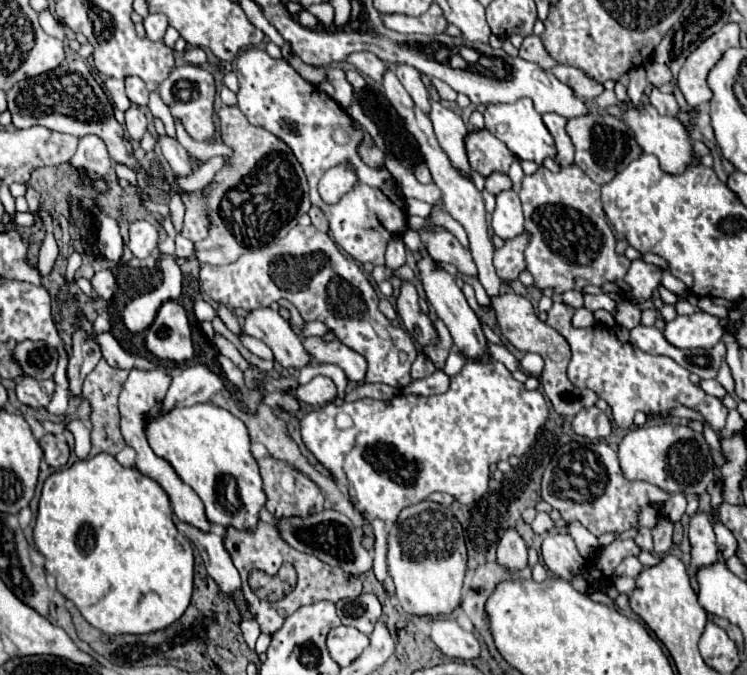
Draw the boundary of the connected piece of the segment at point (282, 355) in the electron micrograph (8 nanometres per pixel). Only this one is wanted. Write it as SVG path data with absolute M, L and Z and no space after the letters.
M269 306L249 310L243 332L263 340L273 350L275 360L285 368L303 368L311 362L311 356L303 350L301 338L291 330L289 322Z

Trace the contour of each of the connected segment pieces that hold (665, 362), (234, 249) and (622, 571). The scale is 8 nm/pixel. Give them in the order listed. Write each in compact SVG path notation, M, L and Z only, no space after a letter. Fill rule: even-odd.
M555 302L547 312L547 324L569 342L573 352L567 376L575 386L591 388L599 398L603 398L611 406L613 420L619 428L631 428L635 412L645 412L647 416L653 412L667 414L677 406L699 410L715 432L725 426L729 410L719 398L703 394L703 390L689 380L689 370L667 356L653 356L641 352L629 342L619 342L619 338L611 330L605 330L601 324L593 324L589 328L573 328L573 312L575 310L563 302Z
M221 106L219 122L221 138L233 154L225 158L223 168L213 176L215 188L203 192L203 200L211 212L209 236L195 244L191 258L175 258L179 266L193 258L201 264L235 262L241 254L263 248L287 234L311 208L303 168L283 140L261 126L249 124L237 106Z
M629 556L629 558L625 558L625 560L619 564L615 576L631 576L631 578L637 578L637 576L641 574L641 570L643 570L641 562L639 562L635 556Z

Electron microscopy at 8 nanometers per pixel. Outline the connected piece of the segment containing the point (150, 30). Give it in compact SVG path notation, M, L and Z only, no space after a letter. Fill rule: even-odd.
M149 14L145 20L145 30L147 30L147 38L157 42L157 40L163 40L163 34L167 30L167 18L163 14Z

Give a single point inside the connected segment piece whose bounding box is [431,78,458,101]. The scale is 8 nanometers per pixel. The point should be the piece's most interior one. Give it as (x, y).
(445, 91)

